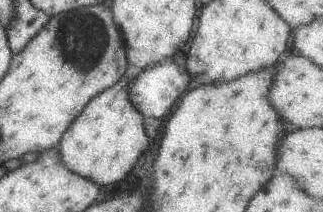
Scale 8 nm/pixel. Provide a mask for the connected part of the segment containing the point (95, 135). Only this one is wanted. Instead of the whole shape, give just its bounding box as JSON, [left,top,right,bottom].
[58,65,150,189]

